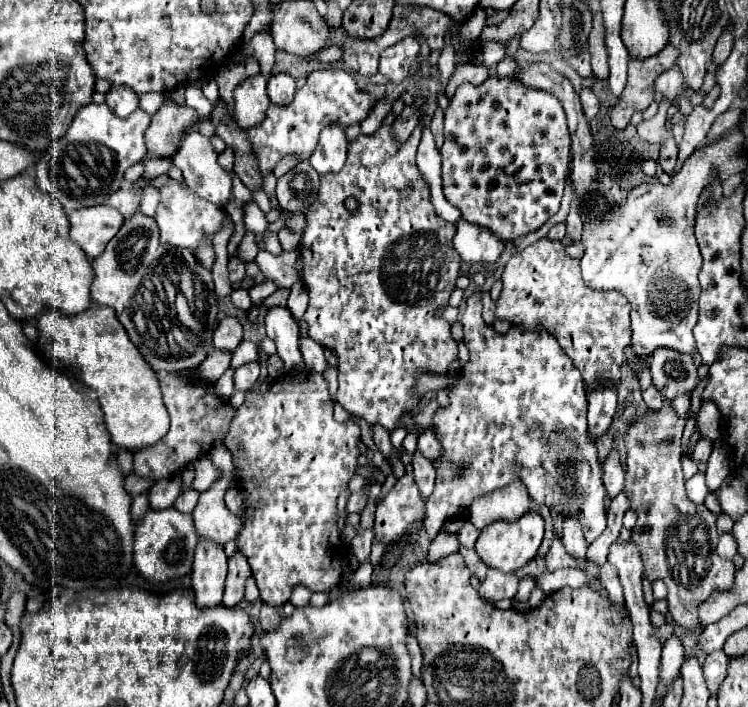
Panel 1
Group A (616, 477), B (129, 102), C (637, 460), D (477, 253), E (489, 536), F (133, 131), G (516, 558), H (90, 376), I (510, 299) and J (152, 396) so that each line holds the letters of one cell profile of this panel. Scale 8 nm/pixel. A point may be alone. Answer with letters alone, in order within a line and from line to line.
A
B
C
D
E G
F
H J
I

